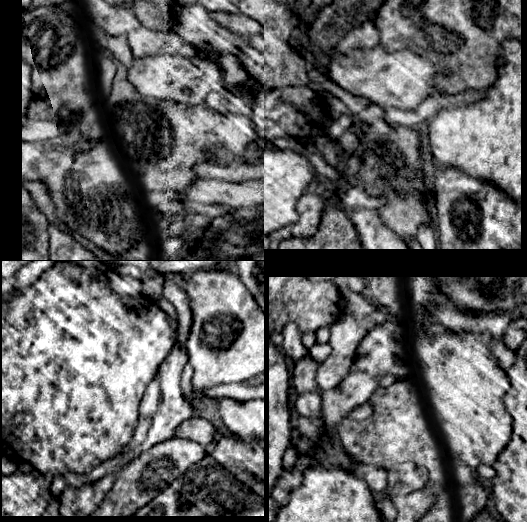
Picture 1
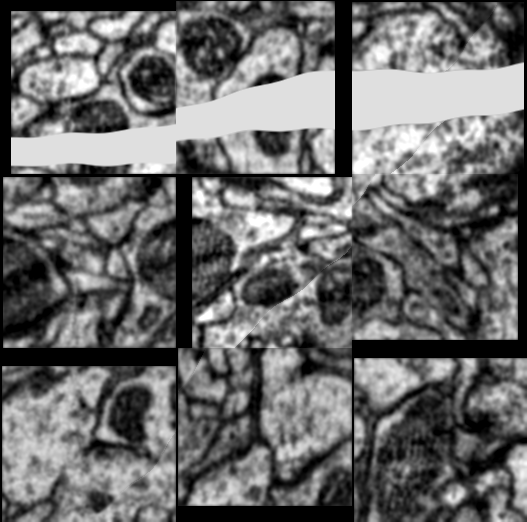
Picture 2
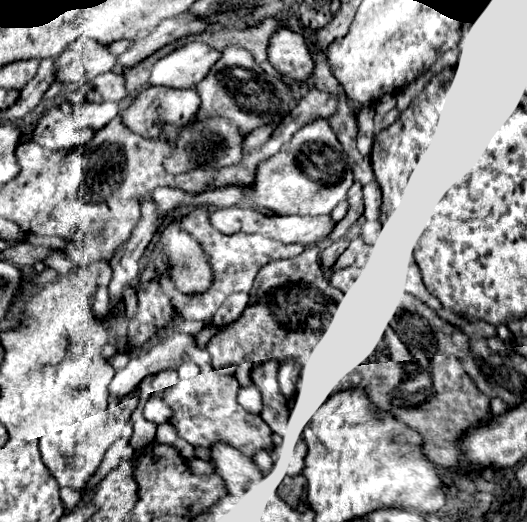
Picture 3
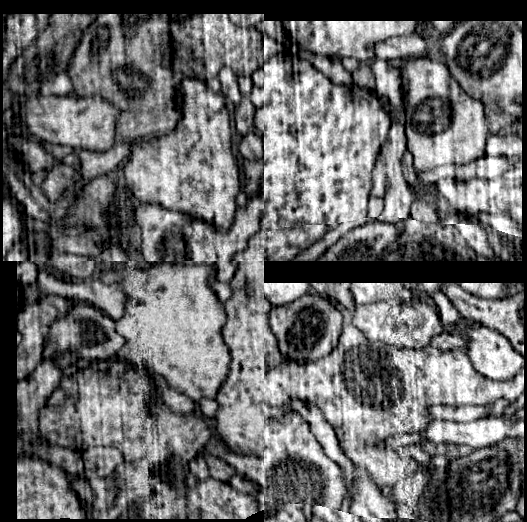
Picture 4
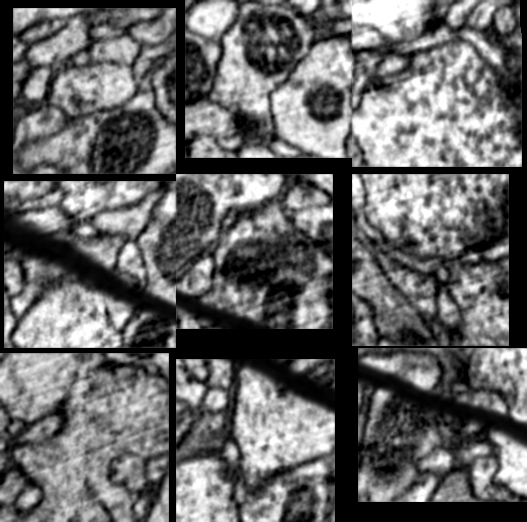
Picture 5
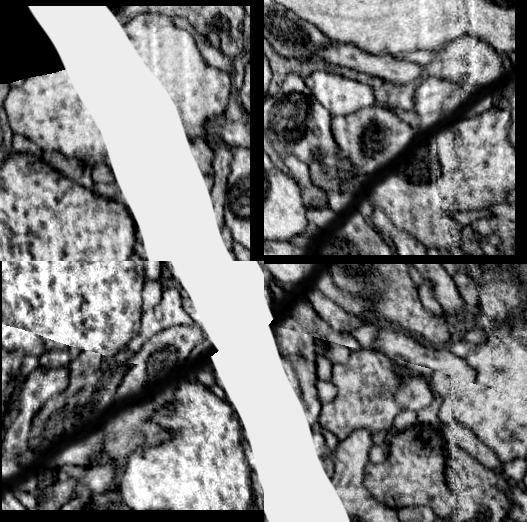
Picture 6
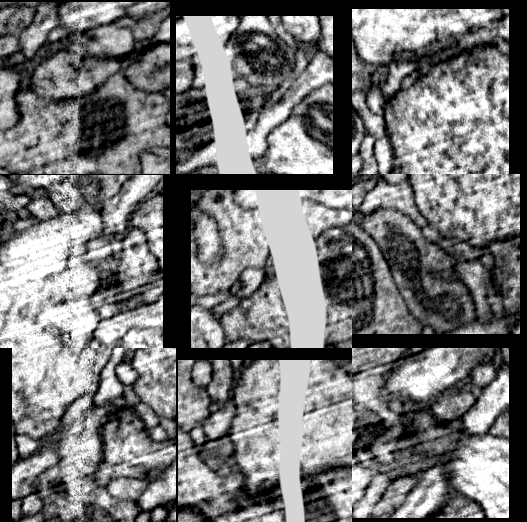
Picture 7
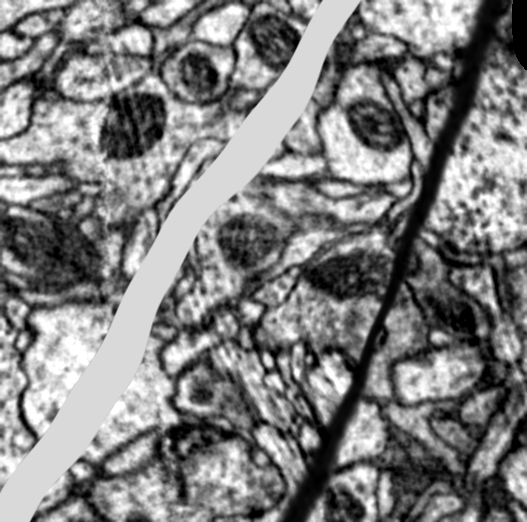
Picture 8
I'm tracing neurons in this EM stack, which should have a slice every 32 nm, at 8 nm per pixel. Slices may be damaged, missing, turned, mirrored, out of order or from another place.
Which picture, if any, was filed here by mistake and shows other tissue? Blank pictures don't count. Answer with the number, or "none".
none

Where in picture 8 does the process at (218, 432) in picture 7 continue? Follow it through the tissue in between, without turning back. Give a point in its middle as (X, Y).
(311, 439)

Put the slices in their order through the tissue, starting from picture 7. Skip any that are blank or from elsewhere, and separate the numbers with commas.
7, 3, 6, 8, 4, 1, 5, 2

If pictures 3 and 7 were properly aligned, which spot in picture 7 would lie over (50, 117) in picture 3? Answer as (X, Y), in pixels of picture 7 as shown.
(46, 66)

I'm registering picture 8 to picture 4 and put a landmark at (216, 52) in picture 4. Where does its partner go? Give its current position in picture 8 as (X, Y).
(303, 329)

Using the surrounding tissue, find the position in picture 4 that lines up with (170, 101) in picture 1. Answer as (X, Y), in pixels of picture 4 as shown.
(396, 345)

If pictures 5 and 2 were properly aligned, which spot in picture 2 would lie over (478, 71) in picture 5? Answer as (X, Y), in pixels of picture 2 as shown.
(444, 34)

